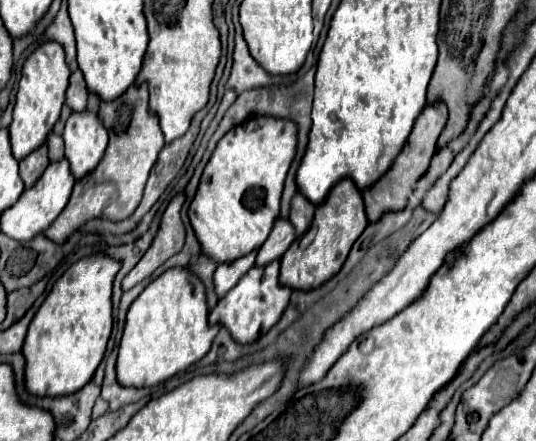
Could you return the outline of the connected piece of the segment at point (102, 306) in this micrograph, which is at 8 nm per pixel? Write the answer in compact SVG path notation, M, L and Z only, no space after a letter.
M90 256L72 264L54 284L30 322L22 354L26 360L26 390L34 396L66 396L84 388L104 358L112 332L112 280L120 262Z

